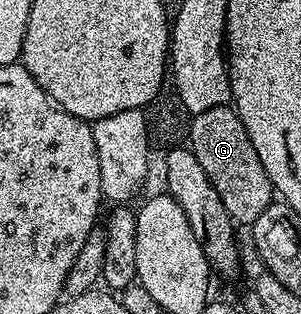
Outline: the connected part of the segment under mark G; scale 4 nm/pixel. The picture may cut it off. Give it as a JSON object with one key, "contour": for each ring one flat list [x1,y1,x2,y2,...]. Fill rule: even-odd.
{"contour":[[221,105,220,107,212,107,212,111,204,111,203,113,193,114,190,118,190,136,188,138,188,147,196,155,196,159,200,159,200,167,204,167,204,175,208,175,208,179,212,183,212,187,216,187,216,195,220,195,220,203,224,203,225,209,228,210,230,218,239,226,253,226,256,219,260,219,262,212,269,207,275,200,274,184,268,179,268,171,264,171,264,163,260,163,260,155,256,155,256,147,252,147,252,139,248,139,248,131,244,131,244,123,239,119,237,113,234,112,230,105]]}

